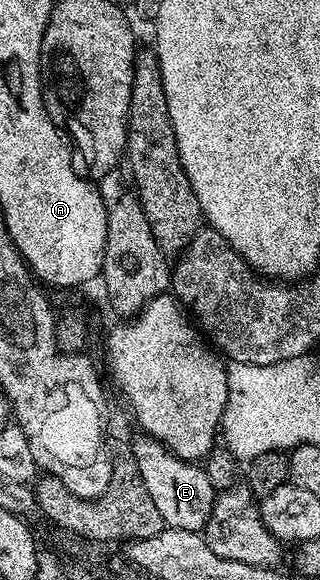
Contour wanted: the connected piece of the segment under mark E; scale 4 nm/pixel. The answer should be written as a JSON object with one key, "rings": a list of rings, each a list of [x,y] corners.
{"rings":[[[151,436],[140,437],[139,441],[134,441],[132,445],[139,467],[138,477],[142,480],[142,486],[148,491],[148,495],[152,495],[152,503],[156,503],[156,511],[160,511],[163,526],[202,533],[212,515],[216,496],[215,487],[209,481],[205,468],[201,464],[178,457]]]}

